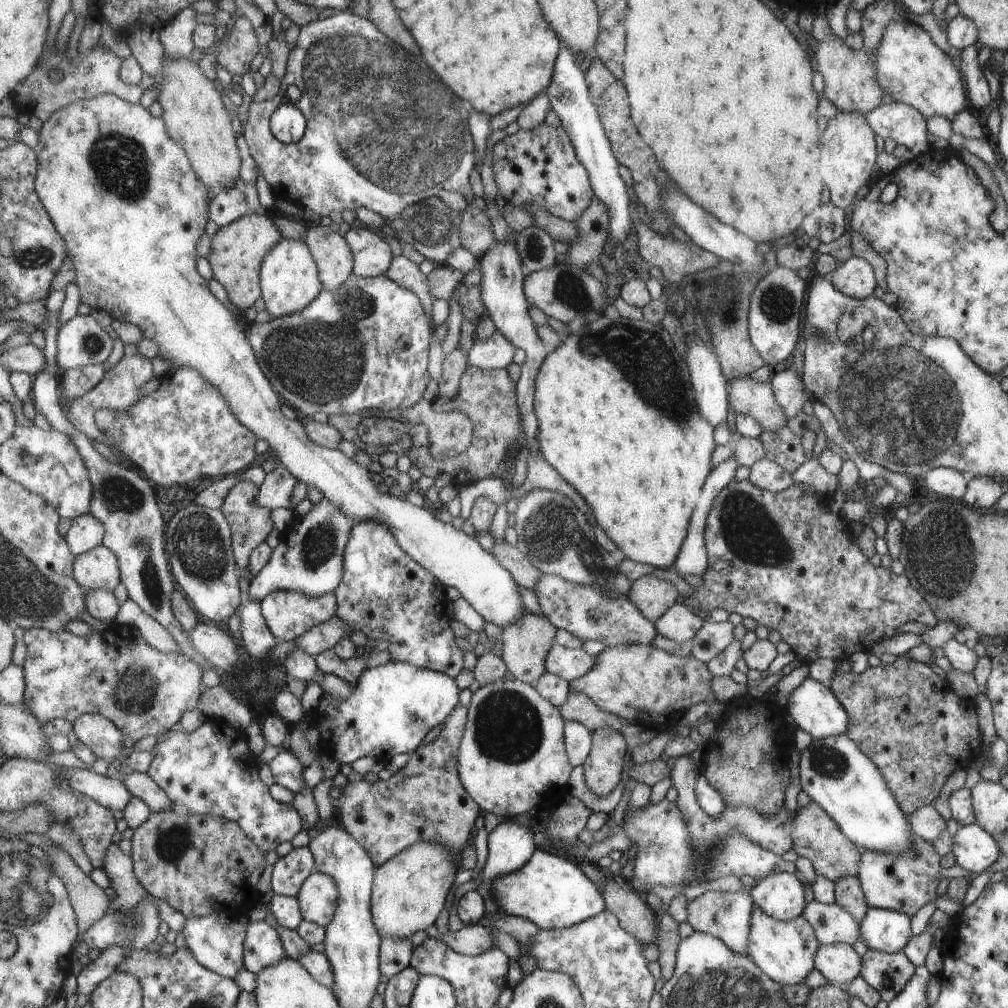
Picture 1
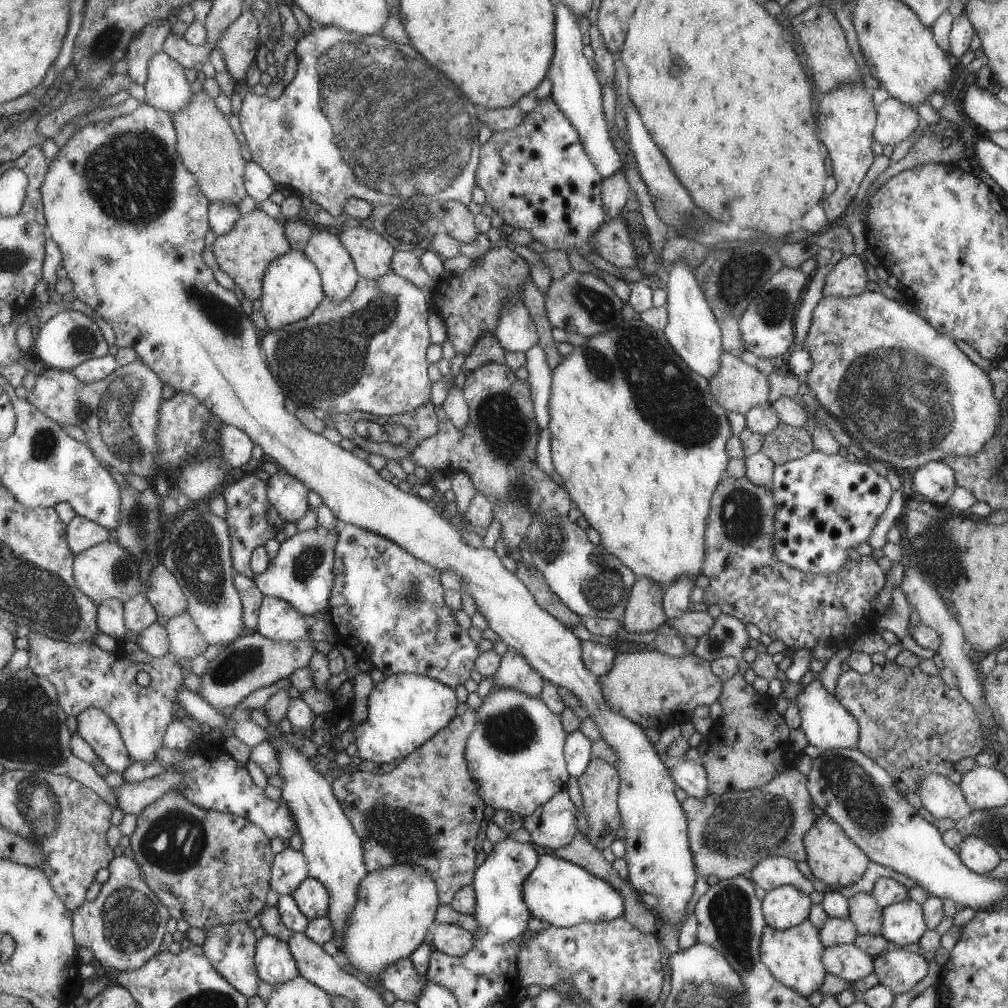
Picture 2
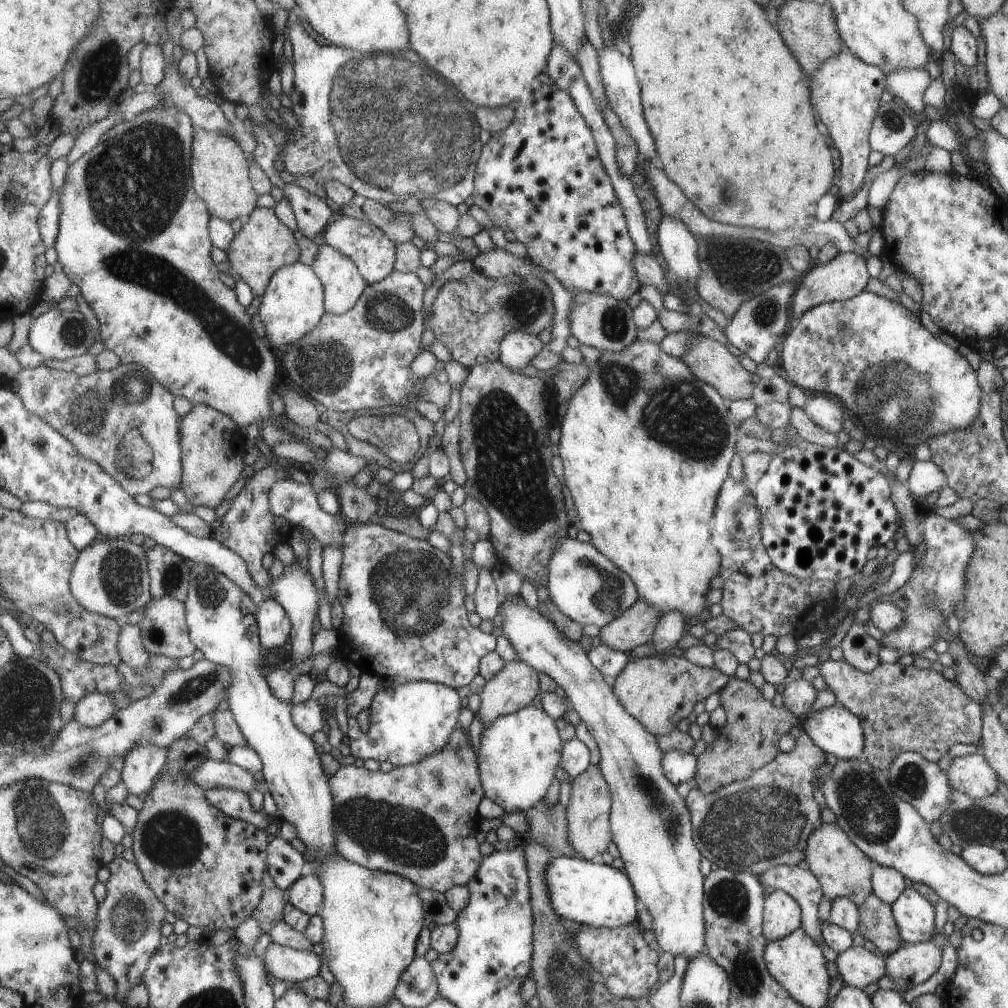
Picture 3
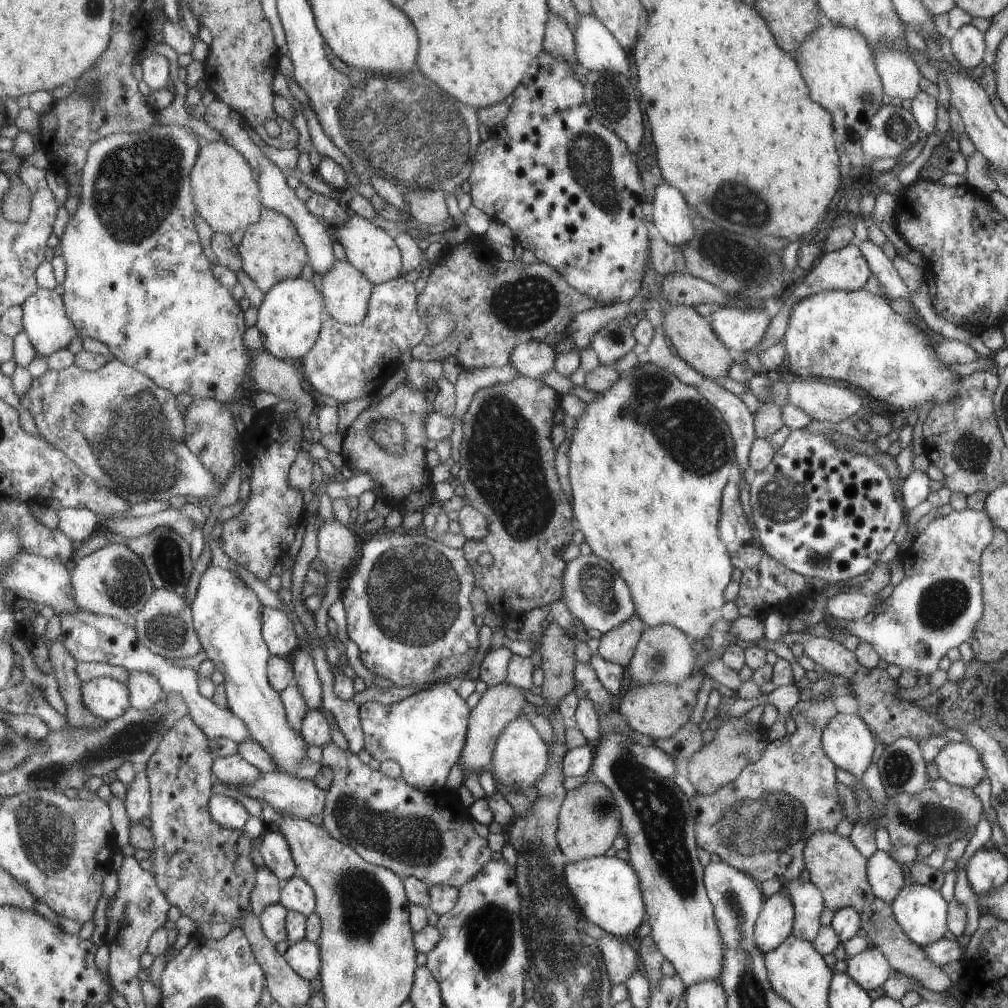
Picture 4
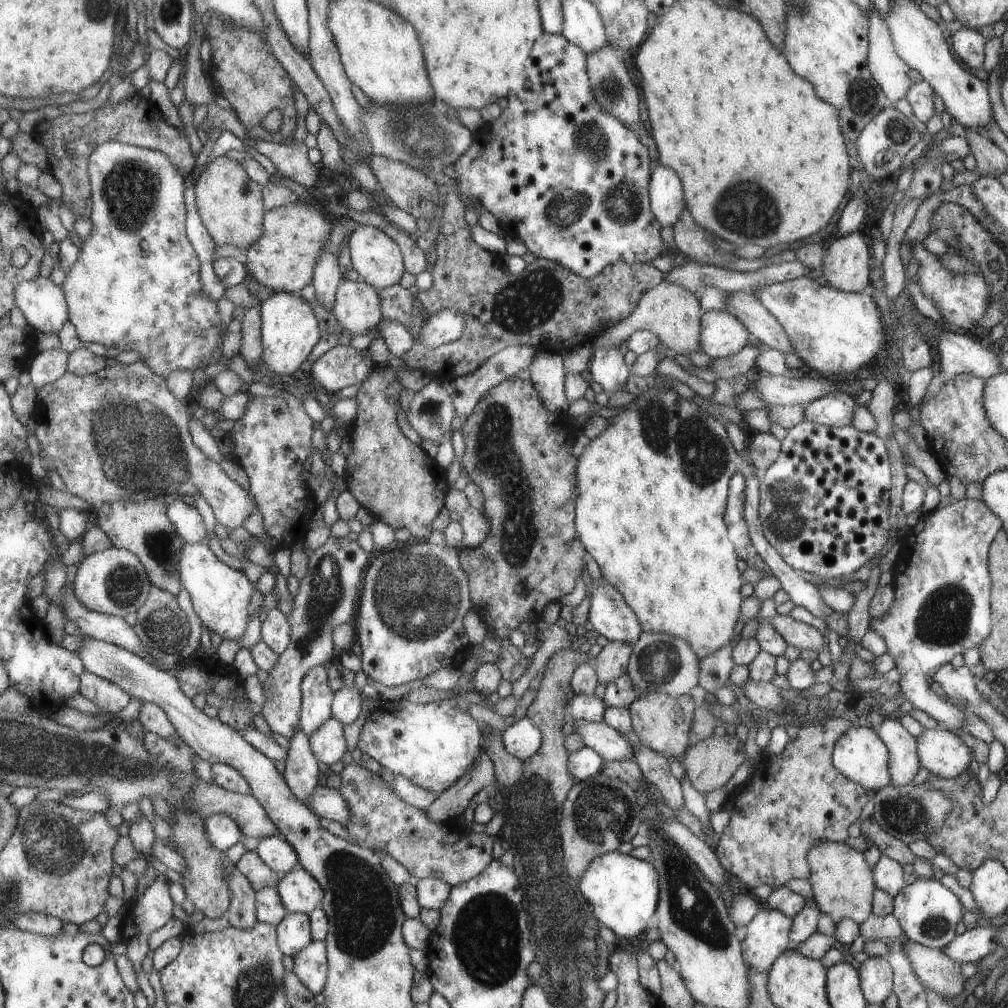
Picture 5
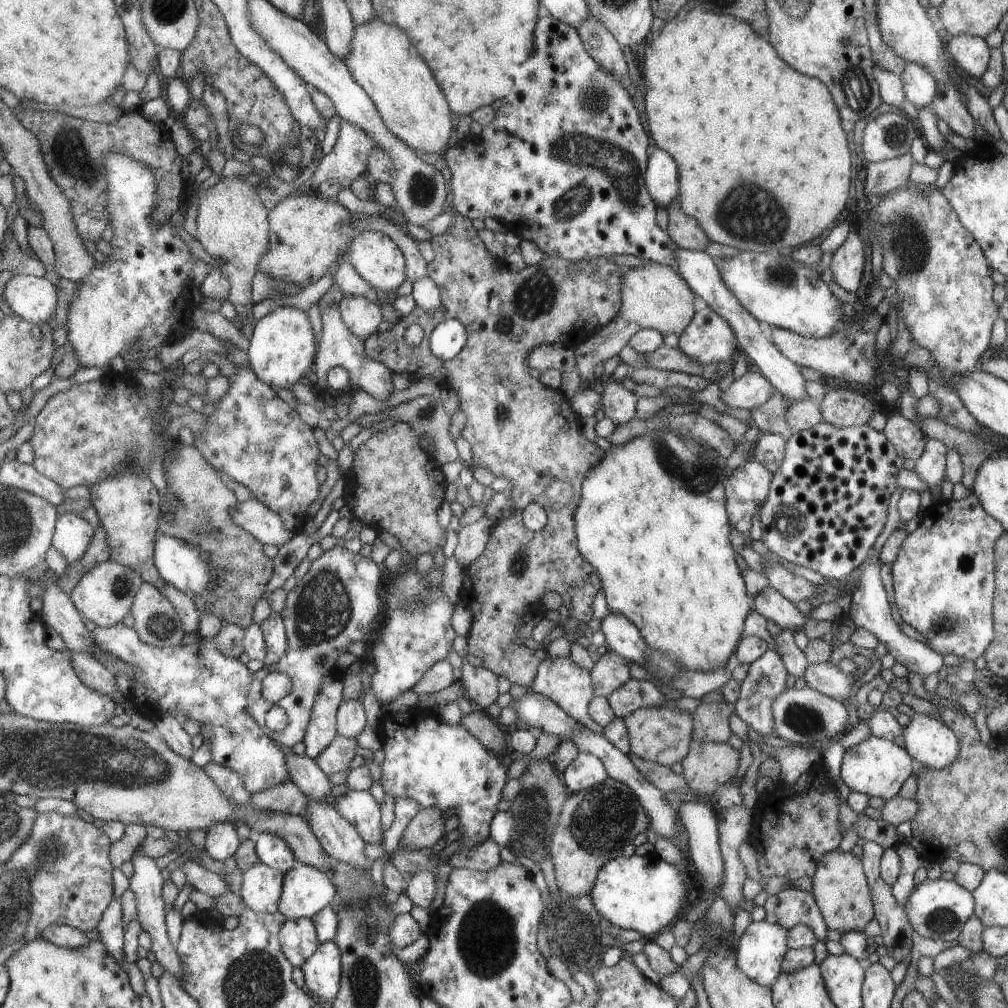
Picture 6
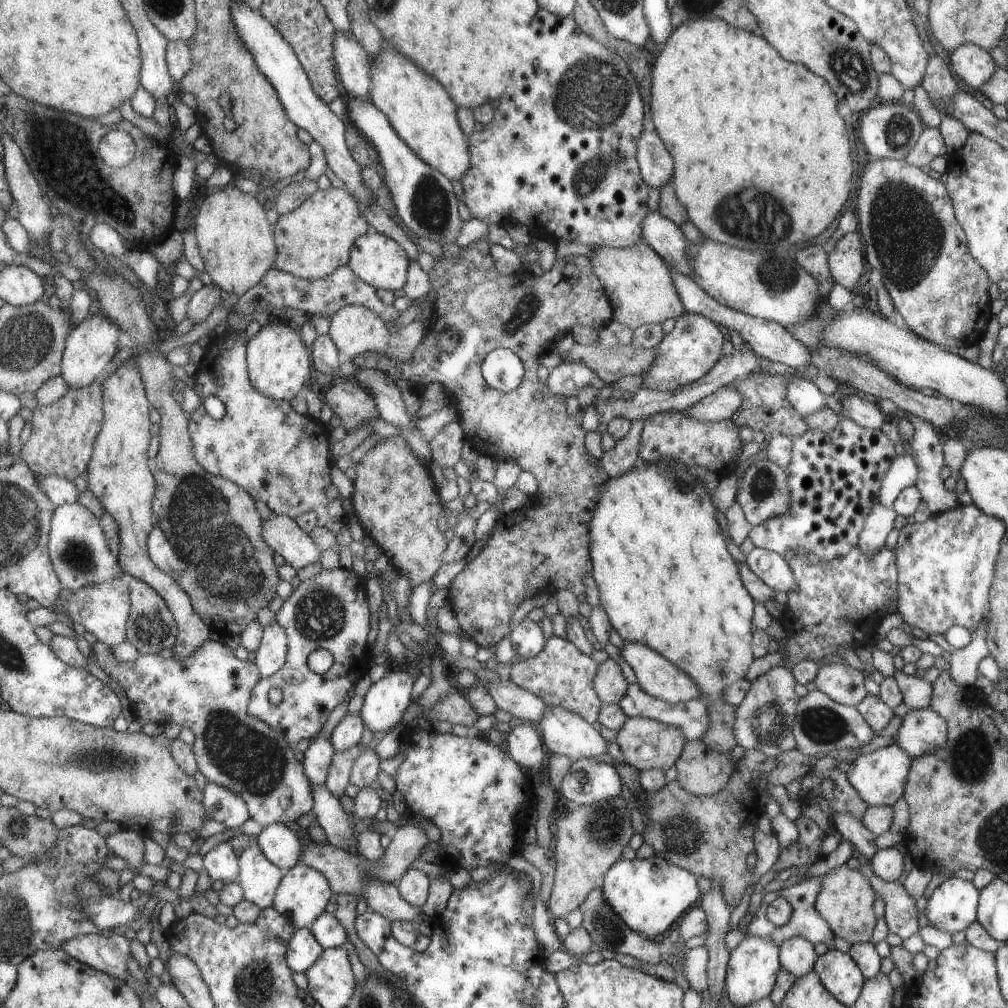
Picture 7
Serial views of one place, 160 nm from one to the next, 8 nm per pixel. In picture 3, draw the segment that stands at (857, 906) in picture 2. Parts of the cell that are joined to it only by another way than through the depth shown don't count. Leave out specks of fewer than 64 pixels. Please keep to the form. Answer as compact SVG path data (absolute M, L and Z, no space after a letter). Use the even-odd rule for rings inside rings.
M871 893L858 907L858 912L857 932L875 946L881 957L889 956L903 946L889 904L878 900Z

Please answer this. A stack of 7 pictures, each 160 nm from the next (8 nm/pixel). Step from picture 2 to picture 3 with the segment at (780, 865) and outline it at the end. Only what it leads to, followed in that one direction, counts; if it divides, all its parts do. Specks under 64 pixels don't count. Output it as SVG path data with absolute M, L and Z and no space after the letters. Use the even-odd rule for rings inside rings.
M781 865L763 872L759 876L763 887L783 890L788 896L794 898L801 906L803 932L811 936L811 940L819 940L822 936L822 924L817 917L817 907L822 897L819 882L809 870L801 870L795 866Z

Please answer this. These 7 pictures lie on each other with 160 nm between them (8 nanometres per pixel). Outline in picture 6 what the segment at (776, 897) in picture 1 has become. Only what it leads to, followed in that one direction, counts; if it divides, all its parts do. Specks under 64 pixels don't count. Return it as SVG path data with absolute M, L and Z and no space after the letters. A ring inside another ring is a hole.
M764 919L760 922L750 922L743 930L743 934L736 939L735 964L739 970L747 976L747 980L753 980L755 984L770 987L781 974L783 956L789 946L786 945L786 929L779 924L770 924Z

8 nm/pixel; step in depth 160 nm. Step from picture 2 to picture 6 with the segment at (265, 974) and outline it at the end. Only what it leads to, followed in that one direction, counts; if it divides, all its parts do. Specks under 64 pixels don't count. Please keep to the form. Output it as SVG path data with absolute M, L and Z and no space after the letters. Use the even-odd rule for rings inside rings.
M333 942L322 943L302 967L306 986L316 999L334 1003L343 978L343 950Z

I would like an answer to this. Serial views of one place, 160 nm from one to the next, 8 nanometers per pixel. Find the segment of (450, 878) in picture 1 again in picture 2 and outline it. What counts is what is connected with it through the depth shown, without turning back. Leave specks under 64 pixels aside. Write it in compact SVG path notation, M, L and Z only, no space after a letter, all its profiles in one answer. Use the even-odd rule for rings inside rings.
M401 863L370 871L361 883L357 906L348 917L341 952L351 966L379 980L377 990L381 992L385 990L382 972L421 946L429 928L435 926L441 904L438 884L425 867Z

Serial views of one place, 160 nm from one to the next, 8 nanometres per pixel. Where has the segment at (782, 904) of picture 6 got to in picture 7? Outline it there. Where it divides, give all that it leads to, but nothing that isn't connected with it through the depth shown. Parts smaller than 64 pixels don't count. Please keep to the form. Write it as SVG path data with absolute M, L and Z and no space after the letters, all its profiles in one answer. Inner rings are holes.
M806 876L790 887L781 888L775 890L775 892L764 894L759 908L757 908L749 922L747 935L767 938L767 940L773 941L777 946L785 943L789 939L794 939L795 936L807 940L807 942L812 945L814 945L815 942L823 942L824 945L827 945L834 939L834 934L831 933L830 926L827 926L827 922L823 920L821 914L814 908L818 894L822 891L822 882L821 876ZM778 896L782 896L792 907L791 916L789 916L789 920L785 922L784 926L774 926L769 923L769 920L766 918L766 907Z

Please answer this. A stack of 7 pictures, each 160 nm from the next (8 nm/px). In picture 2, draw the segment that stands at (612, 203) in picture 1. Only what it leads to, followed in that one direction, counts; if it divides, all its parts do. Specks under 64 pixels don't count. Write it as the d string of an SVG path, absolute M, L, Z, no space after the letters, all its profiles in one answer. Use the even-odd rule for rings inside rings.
M556 1L554 15L554 56L548 72L552 84L550 97L577 130L586 155L590 157L591 162L595 164L595 168L604 179L621 171L623 166L620 156L609 138L605 118L601 112L599 80L594 68L589 66L587 58L583 56L584 42L581 42L581 32L577 30L573 10L565 2Z

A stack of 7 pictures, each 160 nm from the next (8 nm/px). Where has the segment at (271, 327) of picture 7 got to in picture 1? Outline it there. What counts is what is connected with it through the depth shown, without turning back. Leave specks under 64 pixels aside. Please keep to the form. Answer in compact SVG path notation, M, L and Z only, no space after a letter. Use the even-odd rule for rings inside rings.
M285 237L271 248L262 262L259 284L263 289L265 307L273 317L302 311L308 304L313 303L324 289L319 278L318 261L315 260L306 239L295 240Z

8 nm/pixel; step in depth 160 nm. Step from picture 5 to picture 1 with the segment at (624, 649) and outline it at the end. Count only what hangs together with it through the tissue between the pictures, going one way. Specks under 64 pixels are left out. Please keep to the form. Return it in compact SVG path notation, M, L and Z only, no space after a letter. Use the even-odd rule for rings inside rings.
M643 575L630 583L628 599L638 611L651 622L667 611L677 598L675 585L669 580Z

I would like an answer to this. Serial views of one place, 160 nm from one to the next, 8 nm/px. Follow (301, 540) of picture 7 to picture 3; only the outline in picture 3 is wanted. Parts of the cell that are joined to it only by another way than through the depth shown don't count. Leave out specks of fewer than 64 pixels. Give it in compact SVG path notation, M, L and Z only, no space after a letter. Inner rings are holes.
M121 364L120 366L117 366L117 368L113 368L111 371L98 371L93 372L93 374L89 374L88 376L80 377L74 373L49 368L46 365L39 366L38 368L26 368L25 366L22 366L15 378L19 383L17 392L19 396L22 397L25 408L27 408L31 414L35 414L35 416L39 416L41 420L46 421L47 424L54 430L57 430L62 436L65 436L67 440L78 449L81 456L85 456L87 460L97 462L105 472L109 472L109 474L111 474L111 476L113 476L115 480L117 480L133 497L139 494L148 495L151 490L157 487L165 487L172 490L182 488L183 478L185 478L181 434L182 420L177 416L175 406L173 406L175 396L171 394L167 388L164 388L163 384L160 384L155 379L155 376L152 376L151 372L147 371L147 368L142 368L139 364Z

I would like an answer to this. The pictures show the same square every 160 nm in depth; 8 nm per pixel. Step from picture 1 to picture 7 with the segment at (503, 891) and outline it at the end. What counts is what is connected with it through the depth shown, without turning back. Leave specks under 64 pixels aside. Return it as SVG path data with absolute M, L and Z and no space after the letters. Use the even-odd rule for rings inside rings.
M658 854L649 858L619 859L600 879L603 899L622 918L623 923L647 939L657 940L657 934L669 930L673 920L699 898L699 888L693 873L662 860Z

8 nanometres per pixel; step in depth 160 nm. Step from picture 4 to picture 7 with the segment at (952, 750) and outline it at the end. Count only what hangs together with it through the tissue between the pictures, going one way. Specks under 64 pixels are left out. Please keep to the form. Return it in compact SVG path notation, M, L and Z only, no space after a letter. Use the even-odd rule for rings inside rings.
M909 709L893 742L908 756L933 754L946 743L946 722L933 709Z

